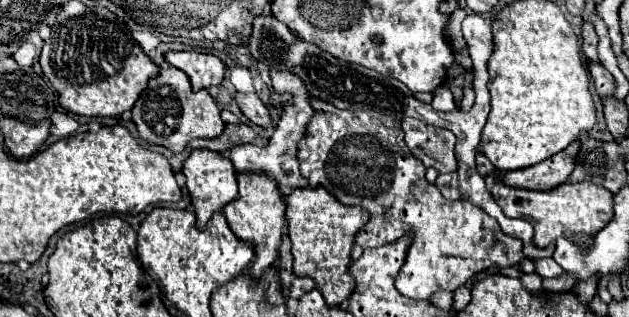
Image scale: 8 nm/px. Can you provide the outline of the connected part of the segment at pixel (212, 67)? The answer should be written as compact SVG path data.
M168 51L164 59L184 71L192 83L192 89L208 89L218 87L224 79L224 63L214 55L204 55L198 51Z

